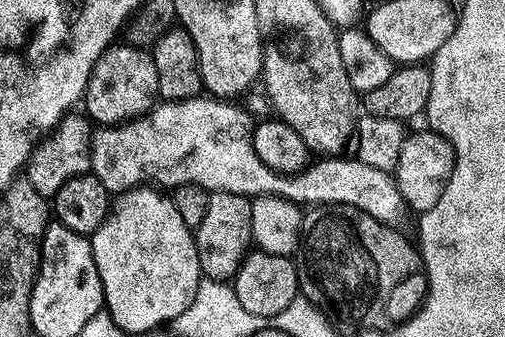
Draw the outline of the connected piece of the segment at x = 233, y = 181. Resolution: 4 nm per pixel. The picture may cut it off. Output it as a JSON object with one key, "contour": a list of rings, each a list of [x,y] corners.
{"contour":[[[197,95],[188,97],[185,101],[164,101],[149,109],[142,117],[133,117],[131,121],[119,125],[97,128],[90,137],[90,172],[112,195],[125,193],[126,190],[135,189],[145,183],[155,183],[160,187],[197,185],[212,193],[233,193],[249,199],[263,195],[268,199],[292,201],[301,207],[352,205],[358,211],[366,211],[366,215],[378,219],[383,225],[400,225],[400,216],[406,213],[406,206],[392,173],[378,171],[378,167],[370,167],[370,163],[362,163],[351,156],[348,158],[348,155],[325,156],[323,159],[316,159],[318,161],[313,160],[303,172],[293,175],[274,173],[270,167],[266,167],[266,163],[262,163],[262,159],[258,159],[254,151],[254,120],[252,121],[251,115],[242,106],[236,104],[240,103],[229,103],[211,95]]]}

